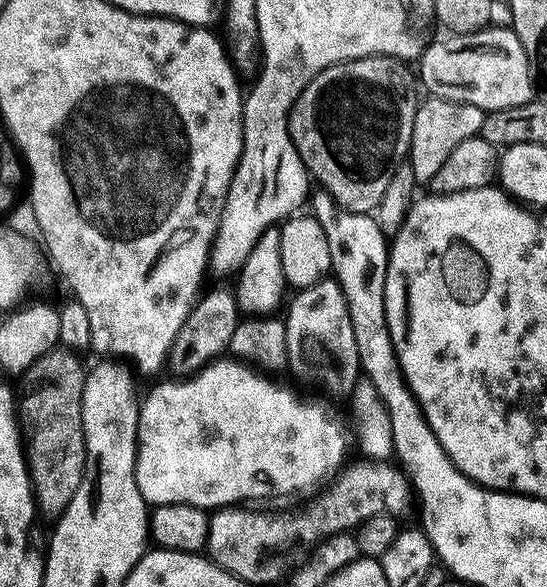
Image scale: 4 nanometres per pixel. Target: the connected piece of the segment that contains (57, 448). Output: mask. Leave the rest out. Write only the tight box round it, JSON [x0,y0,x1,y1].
[17,346,88,518]

